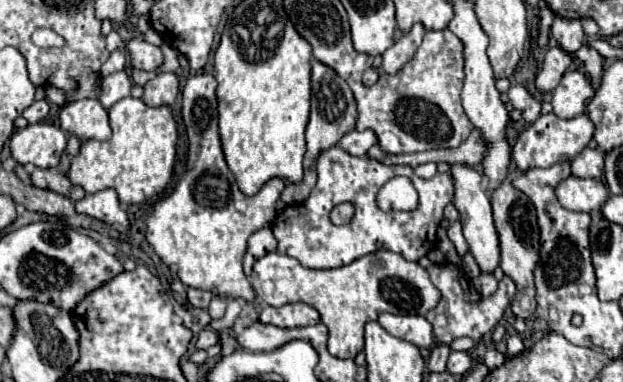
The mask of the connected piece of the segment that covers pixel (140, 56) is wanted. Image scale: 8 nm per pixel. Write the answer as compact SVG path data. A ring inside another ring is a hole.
M137 37L129 41L127 45L129 53L131 53L131 63L137 69L145 69L145 71L155 71L157 67L163 65L163 53L159 47L149 45L147 41L139 41Z

